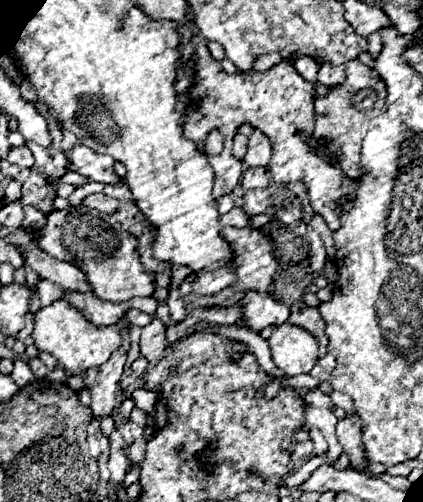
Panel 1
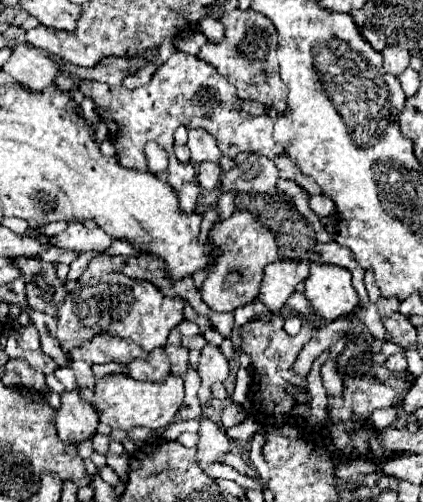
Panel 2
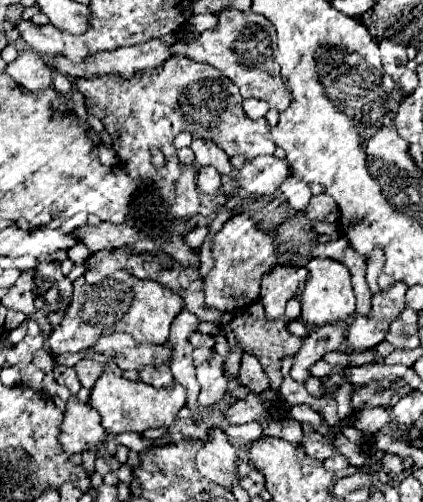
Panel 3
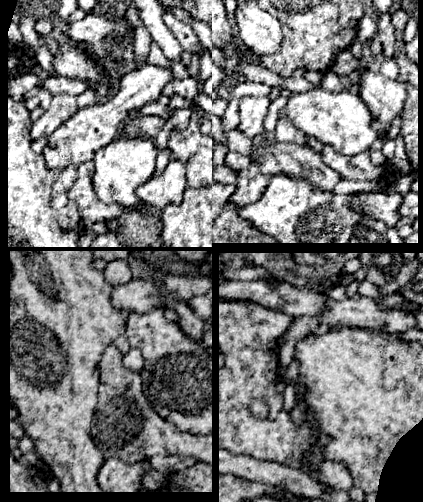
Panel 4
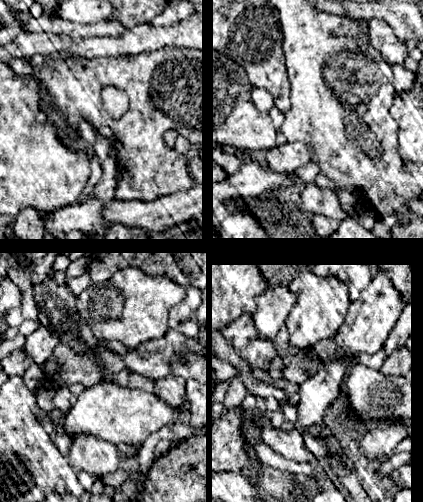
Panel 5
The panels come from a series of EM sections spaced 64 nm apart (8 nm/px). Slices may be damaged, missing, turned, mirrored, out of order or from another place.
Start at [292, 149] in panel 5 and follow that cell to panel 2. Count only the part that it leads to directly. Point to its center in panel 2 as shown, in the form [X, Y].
[258, 174]

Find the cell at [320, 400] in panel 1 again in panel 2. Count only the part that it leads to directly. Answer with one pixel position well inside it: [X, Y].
[400, 331]

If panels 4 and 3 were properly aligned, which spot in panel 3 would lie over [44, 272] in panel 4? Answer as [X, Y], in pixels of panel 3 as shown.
[369, 166]

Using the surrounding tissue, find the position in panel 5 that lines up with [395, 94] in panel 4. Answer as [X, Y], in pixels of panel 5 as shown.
[73, 454]

